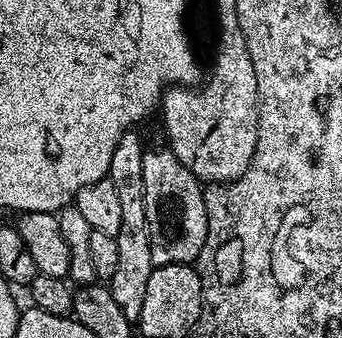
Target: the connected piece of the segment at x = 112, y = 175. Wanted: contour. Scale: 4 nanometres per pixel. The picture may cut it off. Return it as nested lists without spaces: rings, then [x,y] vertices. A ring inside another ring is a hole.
[[[130,130],[119,138],[119,146],[111,154],[111,166],[108,179],[115,182],[115,191],[123,213],[123,223],[119,226],[116,236],[119,242],[119,263],[115,274],[107,282],[111,298],[123,310],[123,315],[130,322],[139,318],[139,310],[143,310],[143,298],[147,295],[147,278],[151,278],[155,267],[151,258],[151,238],[147,234],[147,198],[143,194],[143,158],[147,145],[136,136],[136,131]]]

